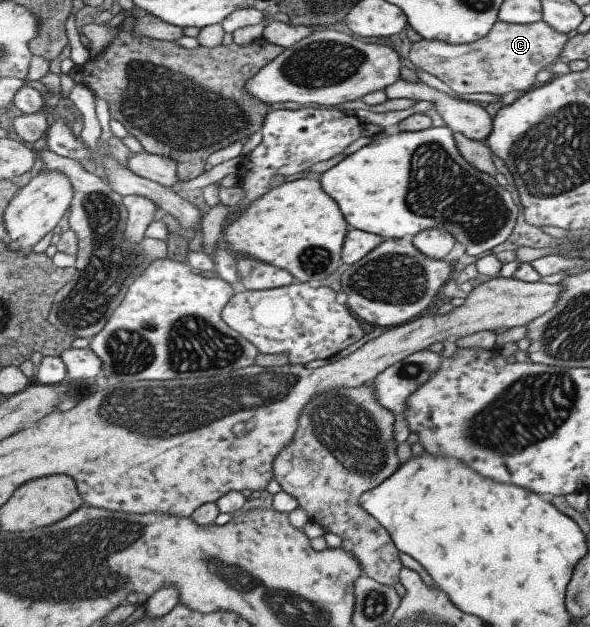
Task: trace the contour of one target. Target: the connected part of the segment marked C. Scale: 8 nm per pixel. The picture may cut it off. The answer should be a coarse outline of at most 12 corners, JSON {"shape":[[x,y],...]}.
{"shape":[[498,20],[469,44],[408,58],[459,95],[532,88],[567,41],[542,20]]}

